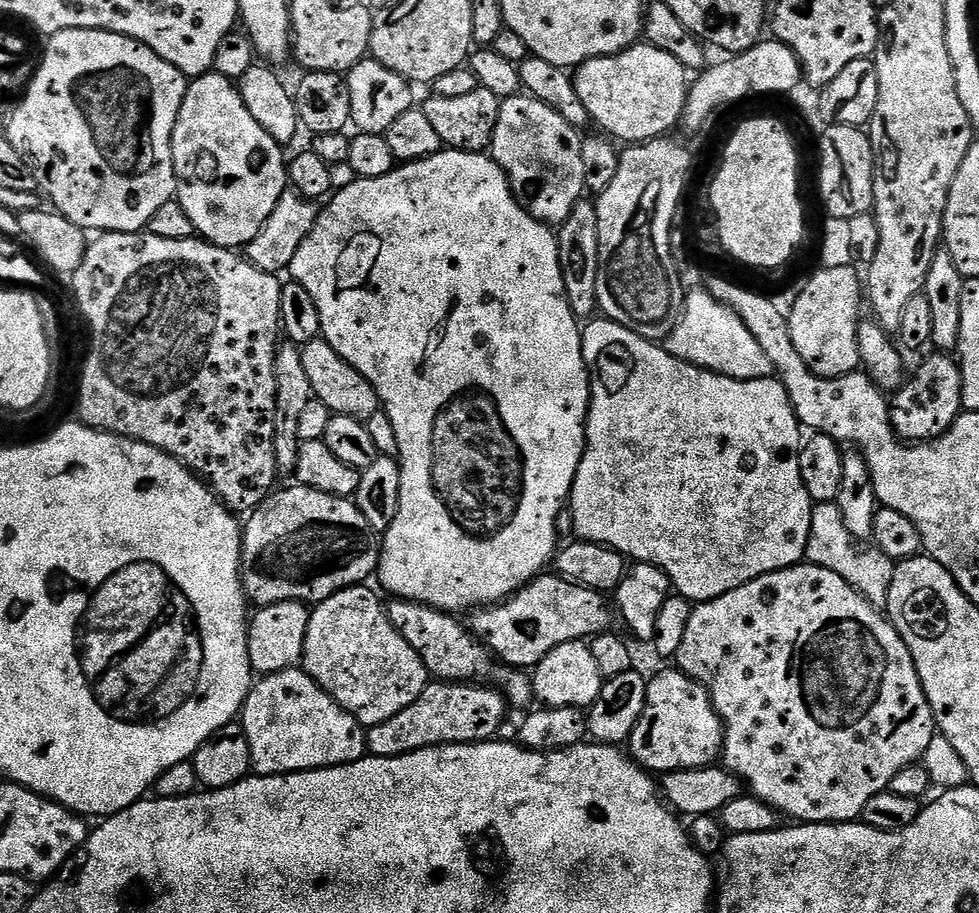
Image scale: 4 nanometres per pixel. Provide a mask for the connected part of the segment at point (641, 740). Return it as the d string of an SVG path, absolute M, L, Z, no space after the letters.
M672 666L648 680L646 706L642 710L642 718L638 718L638 726L634 726L630 741L630 755L641 768L652 774L706 768L717 763L723 747L724 723L712 705L710 694L697 680Z

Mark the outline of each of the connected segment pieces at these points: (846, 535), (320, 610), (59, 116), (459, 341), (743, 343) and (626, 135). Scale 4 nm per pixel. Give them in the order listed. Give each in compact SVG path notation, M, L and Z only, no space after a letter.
M836 503L816 504L813 507L806 560L807 563L817 564L826 570L834 570L834 574L841 576L855 592L860 592L874 607L883 609L887 605L896 564L886 553L880 551L879 547L865 546L853 538L850 530L846 530L846 522L842 522L842 510L838 510Z
M364 584L342 590L311 609L302 668L319 688L330 694L330 698L334 698L334 702L345 708L365 729L373 728L378 722L386 722L386 718L394 718L394 714L406 710L406 706L413 704L430 683L419 652L406 642L406 638L402 638L402 634L398 634L390 622L385 601L380 601Z
M71 28L61 32L51 33L48 49L44 52L40 64L35 69L28 87L19 97L18 103L11 109L7 121L6 135L10 146L22 154L32 172L36 176L36 187L50 201L51 207L78 227L102 232L138 232L147 229L150 218L165 202L170 202L176 196L177 178L172 161L172 135L178 122L178 114L182 110L182 102L186 98L189 81L170 62L163 60L154 50L150 50L142 42L132 40L122 34L103 32L102 30L82 30Z
M442 150L425 160L401 163L393 168L390 174L386 174L382 178L366 178L365 180L358 178L350 186L339 189L323 205L314 230L310 230L306 242L302 242L298 254L294 254L290 276L295 283L301 284L304 287L306 294L310 294L310 298L314 298L314 306L318 306L322 338L327 344L334 346L337 354L346 362L350 362L350 366L354 366L354 370L358 370L358 374L362 374L362 378L366 378L366 382L370 382L370 386L374 386L383 411L388 413L390 422L394 422L394 434L398 434L398 450L400 451L398 461L401 470L400 509L394 518L394 522L382 536L380 567L378 569L381 586L386 591L392 592L388 594L391 594L393 597L402 600L412 600L416 604L428 604L432 608L440 608L444 612L461 614L460 612L466 611L465 613L467 613L469 610L476 610L481 606L491 606L500 603L502 600L507 600L518 589L523 588L531 580L535 580L537 576L547 569L544 568L547 564L549 567L553 563L558 551L556 523L560 520L560 511L563 508L565 511L566 505L569 503L572 494L572 483L578 474L580 460L584 456L586 429L588 427L588 403L592 401L592 385L588 375L588 367L582 354L582 338L580 337L582 324L577 316L572 313L568 300L564 297L564 283L562 282L562 266L560 265L557 233L541 220L534 219L517 202L512 194L512 183L508 181L506 174L497 166L496 161L492 159L491 155L478 152Z
M707 290L687 293L684 310L666 341L666 347L673 356L695 368L704 368L707 372L735 380L767 380L774 372L770 358L766 358L762 346L758 346L758 338L746 330L742 318L738 318L727 304L719 304Z
M637 42L616 56L588 60L575 69L574 79L578 98L582 98L586 110L592 115L592 124L601 124L605 128L601 129L617 141L628 140L624 142L655 140L671 133L668 131L681 123L690 87L689 69L684 68L674 54L666 54L666 50L658 50L647 42Z

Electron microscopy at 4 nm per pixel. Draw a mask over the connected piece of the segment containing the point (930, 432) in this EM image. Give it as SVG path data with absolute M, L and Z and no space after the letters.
M951 355L928 356L916 373L891 397L892 428L905 442L927 442L944 435L962 411L962 374Z

